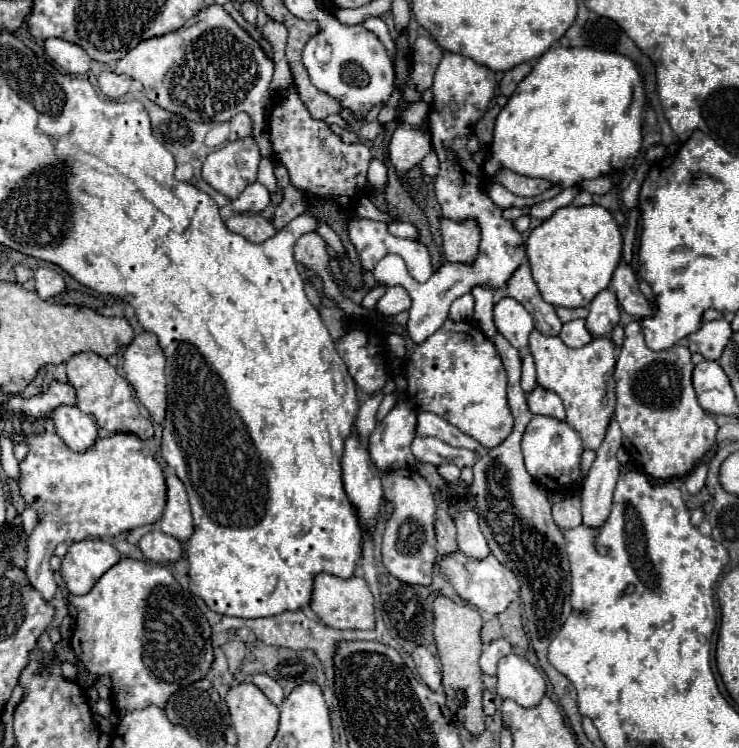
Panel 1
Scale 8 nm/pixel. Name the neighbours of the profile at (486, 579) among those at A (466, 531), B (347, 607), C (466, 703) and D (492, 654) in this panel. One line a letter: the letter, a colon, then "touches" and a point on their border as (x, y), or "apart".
A: touches (473, 558)
B: apart
C: touches (472, 606)
D: apart

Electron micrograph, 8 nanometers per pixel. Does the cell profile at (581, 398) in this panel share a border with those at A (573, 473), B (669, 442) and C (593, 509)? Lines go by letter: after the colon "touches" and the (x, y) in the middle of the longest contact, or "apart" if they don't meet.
A: touches (576, 431)
B: touches (615, 384)
C: touches (605, 434)

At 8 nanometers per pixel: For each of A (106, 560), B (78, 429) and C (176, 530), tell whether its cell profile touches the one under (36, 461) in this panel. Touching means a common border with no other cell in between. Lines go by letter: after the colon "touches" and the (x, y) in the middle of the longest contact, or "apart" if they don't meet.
A: touches (90, 538)
B: touches (69, 447)
C: touches (166, 498)

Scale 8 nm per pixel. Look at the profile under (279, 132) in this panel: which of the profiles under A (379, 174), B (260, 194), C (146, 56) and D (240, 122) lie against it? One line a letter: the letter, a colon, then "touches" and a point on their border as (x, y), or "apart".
A: touches (367, 169)
B: apart
C: touches (268, 131)
D: apart

